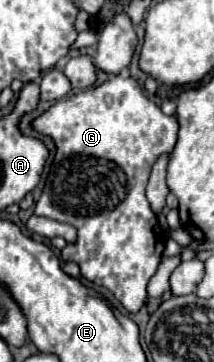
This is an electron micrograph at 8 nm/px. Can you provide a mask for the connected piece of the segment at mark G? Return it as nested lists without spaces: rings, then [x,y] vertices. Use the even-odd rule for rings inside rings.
[[[113,75],[97,87],[89,87],[57,101],[49,111],[37,117],[33,125],[39,133],[51,135],[57,143],[45,189],[35,203],[35,215],[71,223],[77,229],[77,243],[69,243],[67,249],[61,251],[63,261],[75,261],[87,281],[107,287],[129,313],[137,313],[147,301],[147,283],[161,263],[166,237],[147,203],[145,187],[157,157],[171,153],[177,143],[177,119],[165,115],[153,101],[149,101],[133,77]]]

